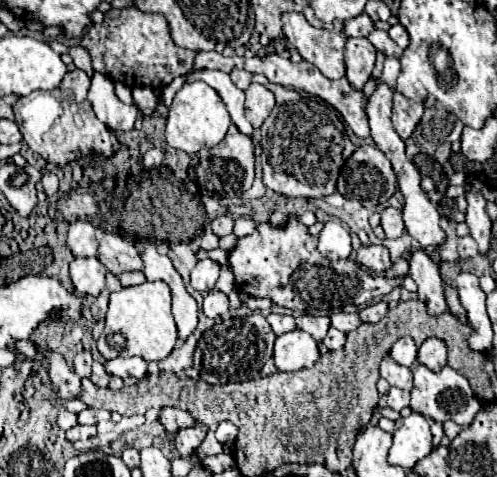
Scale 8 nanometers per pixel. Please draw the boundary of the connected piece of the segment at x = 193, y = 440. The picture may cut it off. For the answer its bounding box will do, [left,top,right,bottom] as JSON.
[175,424,205,458]

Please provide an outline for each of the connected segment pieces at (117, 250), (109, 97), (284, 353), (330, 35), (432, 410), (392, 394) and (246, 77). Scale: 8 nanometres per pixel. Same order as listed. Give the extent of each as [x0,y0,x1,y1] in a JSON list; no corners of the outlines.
[[97,232,143,276],[89,72,139,132],[275,330,317,372],[281,12,347,80],[411,362,481,428],[387,388,409,410],[229,70,251,90]]

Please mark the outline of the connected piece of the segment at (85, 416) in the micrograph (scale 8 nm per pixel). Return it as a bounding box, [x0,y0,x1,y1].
[77,408,111,424]

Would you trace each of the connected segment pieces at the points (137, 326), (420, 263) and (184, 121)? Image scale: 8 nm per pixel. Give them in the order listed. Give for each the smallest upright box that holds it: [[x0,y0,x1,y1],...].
[[97,282,177,362],[409,248,447,316],[165,82,231,154]]

